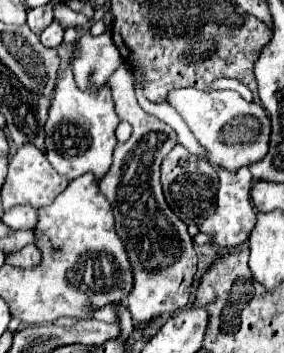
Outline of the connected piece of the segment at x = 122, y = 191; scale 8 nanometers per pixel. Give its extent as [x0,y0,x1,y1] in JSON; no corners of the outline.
[100,65,196,321]

